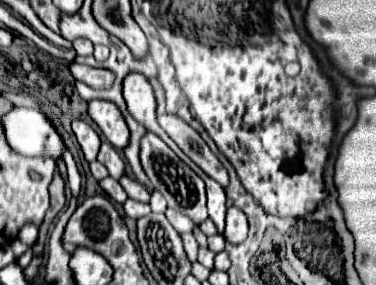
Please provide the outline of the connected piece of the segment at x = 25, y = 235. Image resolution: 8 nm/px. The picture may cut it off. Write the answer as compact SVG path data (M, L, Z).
M26 223L26 227L22 227L22 231L18 233L17 239L28 246L34 245L38 238L39 229L34 227L34 223Z

